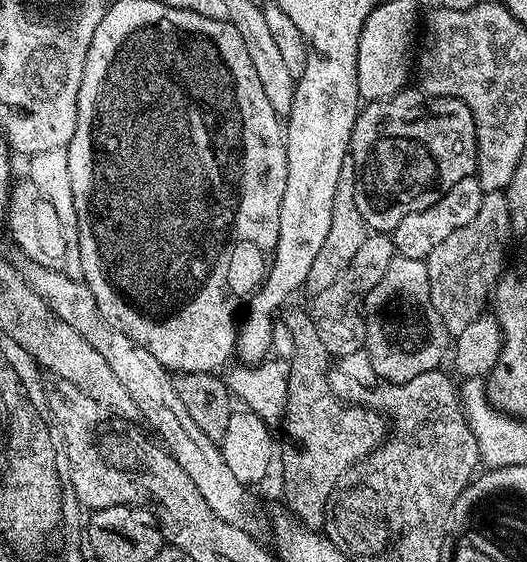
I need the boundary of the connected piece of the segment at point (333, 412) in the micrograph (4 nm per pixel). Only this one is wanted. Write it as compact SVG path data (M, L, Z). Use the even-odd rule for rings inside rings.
M306 309L295 310L285 318L289 332L293 332L294 351L289 359L287 370L287 401L285 413L282 415L283 426L287 435L281 438L281 458L283 454L283 498L287 501L286 509L298 518L304 526L322 527L327 519L327 501L331 490L345 476L345 472L356 462L372 454L378 446L382 446L389 437L389 422L380 411L369 407L343 402L329 388L327 372L329 355L325 344L313 324L310 313Z

